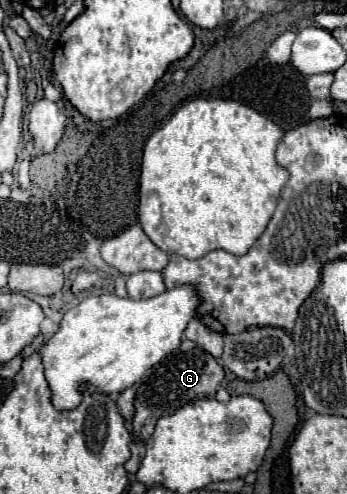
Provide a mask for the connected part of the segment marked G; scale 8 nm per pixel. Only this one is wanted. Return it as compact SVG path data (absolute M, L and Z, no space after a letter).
M195 347L193 349L193 357L191 357L191 351L185 351L185 353L179 351L179 353L169 355L161 365L155 367L155 371L147 377L147 381L137 389L137 397L135 397L135 419L133 419L133 431L135 431L135 435L139 435L141 425L153 413L155 413L155 417L169 415L175 409L179 409L181 405L191 403L193 399L215 397L217 385L223 379L225 379L223 367L219 367L217 359L211 353L207 353L205 349L201 349L201 347Z

